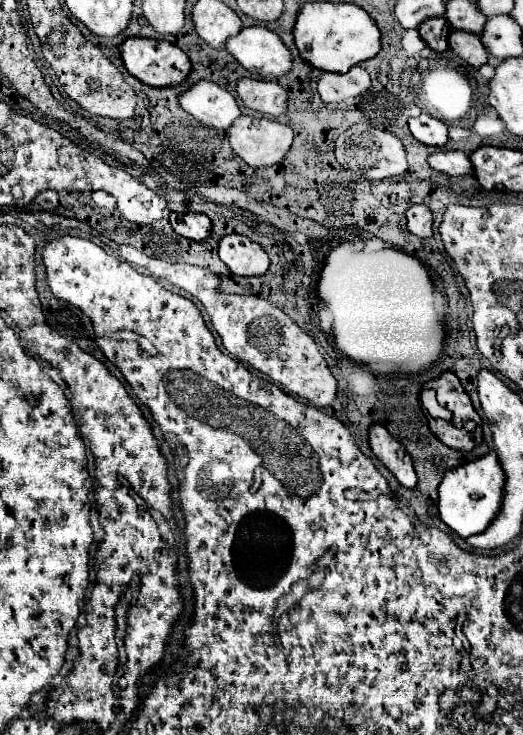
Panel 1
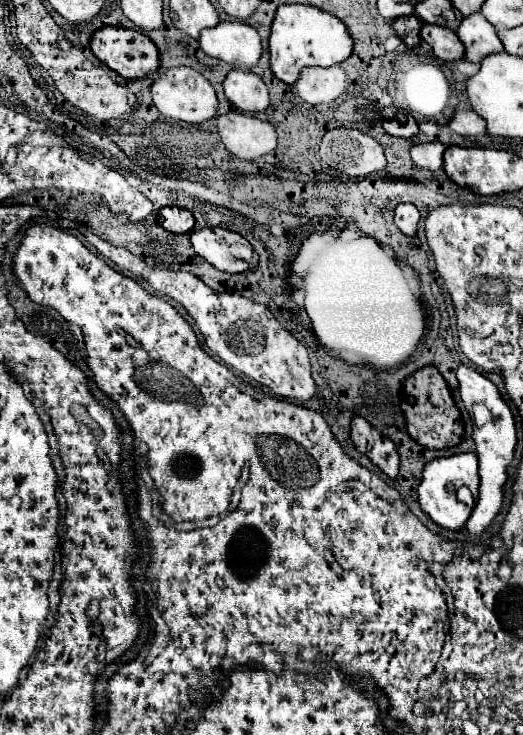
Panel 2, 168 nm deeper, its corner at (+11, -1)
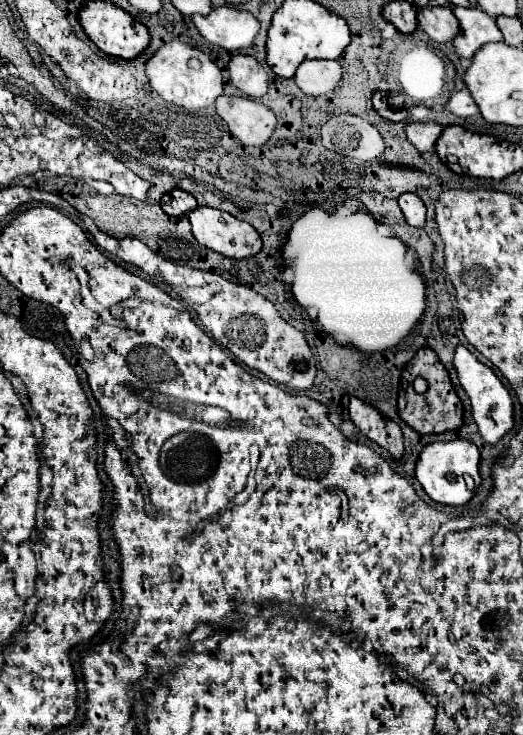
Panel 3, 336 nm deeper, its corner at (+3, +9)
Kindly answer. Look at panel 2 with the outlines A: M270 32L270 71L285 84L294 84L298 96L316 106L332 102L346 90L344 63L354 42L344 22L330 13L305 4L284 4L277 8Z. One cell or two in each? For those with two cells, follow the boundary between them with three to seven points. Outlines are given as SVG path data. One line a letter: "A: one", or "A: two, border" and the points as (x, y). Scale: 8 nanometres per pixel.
A: two, border (341, 65), (336, 64), (329, 67), (306, 65), (299, 72), (294, 83)

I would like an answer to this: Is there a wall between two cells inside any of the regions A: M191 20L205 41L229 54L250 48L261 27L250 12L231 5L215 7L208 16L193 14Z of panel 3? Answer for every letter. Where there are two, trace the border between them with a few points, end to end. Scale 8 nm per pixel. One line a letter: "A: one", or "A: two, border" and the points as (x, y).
A: one

